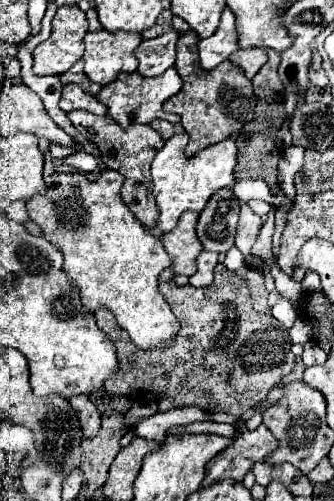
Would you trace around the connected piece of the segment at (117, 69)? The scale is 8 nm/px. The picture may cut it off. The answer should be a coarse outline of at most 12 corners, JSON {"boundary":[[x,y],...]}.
{"boundary":[[141,34],[85,36],[85,74],[107,86],[135,72]]}

